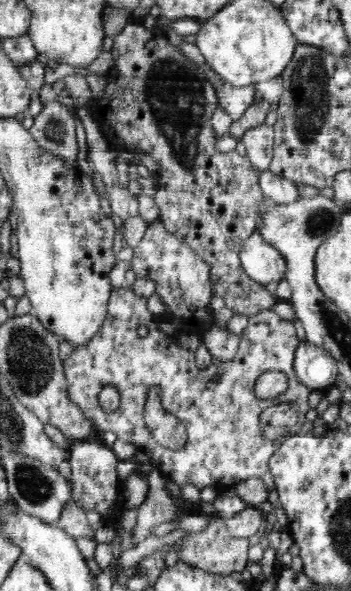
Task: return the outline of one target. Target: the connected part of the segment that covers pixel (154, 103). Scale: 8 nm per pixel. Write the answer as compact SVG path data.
M129 17L129 24L126 24L123 27L123 30L114 37L113 56L115 56L115 66L117 66L117 70L119 70L119 84L117 84L117 86L119 86L121 94L117 94L115 98L109 100L109 110L107 110L107 100L103 98L103 102L101 102L101 104L103 104L103 114L99 114L97 118L99 118L99 122L101 122L103 126L107 126L107 128L115 134L117 140L121 140L121 142L129 148L130 152L136 152L137 155L142 153L151 154L151 156L157 161L157 164L159 164L160 168L156 176L157 192L154 195L154 200L161 212L159 221L163 224L163 227L165 227L167 232L174 234L175 238L179 238L187 243L195 251L195 254L199 256L203 262L209 265L212 296L223 298L225 307L232 310L234 313L244 314L248 317L257 314L259 311L271 310L271 308L275 306L275 303L280 300L276 295L271 294L271 292L265 288L265 285L259 284L250 276L247 276L247 273L242 269L240 261L240 252L244 240L253 234L256 221L258 220L256 207L259 206L259 202L261 202L264 197L263 191L258 184L261 171L258 168L255 168L255 170L251 170L251 172L245 172L245 174L247 174L247 186L243 186L241 190L235 186L235 172L233 172L233 170L223 169L228 165L229 158L227 155L223 155L215 149L215 133L214 130L212 130L212 124L210 123L215 109L219 107L218 96L216 95L215 88L213 88L213 86L206 80L203 70L195 65L191 59L185 57L181 51L173 46L173 44L169 44L169 40L167 40L163 34L159 34L159 36L151 38L151 40L147 38L147 34L149 34L149 32L147 32L143 26L139 26L139 24L131 24L131 18Z

